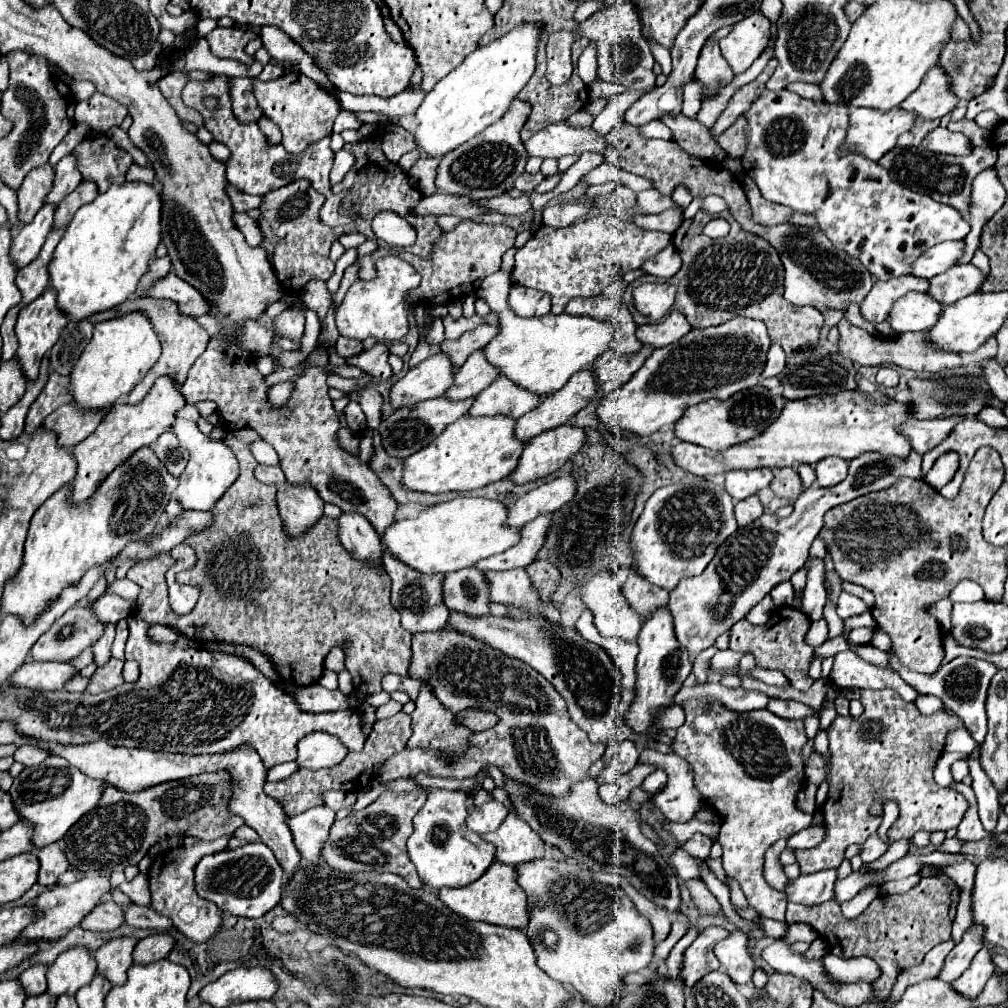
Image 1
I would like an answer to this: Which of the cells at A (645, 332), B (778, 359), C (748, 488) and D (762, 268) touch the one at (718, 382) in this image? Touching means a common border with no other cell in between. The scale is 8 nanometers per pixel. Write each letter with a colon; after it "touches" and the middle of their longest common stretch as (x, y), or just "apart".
A: touches (674, 342)
B: touches (766, 360)
C: apart
D: touches (743, 316)

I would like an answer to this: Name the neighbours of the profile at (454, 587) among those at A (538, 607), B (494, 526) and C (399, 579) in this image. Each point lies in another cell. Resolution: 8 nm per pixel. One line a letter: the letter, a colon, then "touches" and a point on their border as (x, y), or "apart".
A: touches (487, 584)
B: touches (459, 569)
C: touches (442, 596)

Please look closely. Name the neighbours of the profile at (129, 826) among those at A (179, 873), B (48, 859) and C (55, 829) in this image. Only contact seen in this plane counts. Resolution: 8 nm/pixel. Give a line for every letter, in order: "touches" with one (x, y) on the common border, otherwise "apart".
A: touches (214, 839)
B: touches (66, 855)
C: touches (85, 814)

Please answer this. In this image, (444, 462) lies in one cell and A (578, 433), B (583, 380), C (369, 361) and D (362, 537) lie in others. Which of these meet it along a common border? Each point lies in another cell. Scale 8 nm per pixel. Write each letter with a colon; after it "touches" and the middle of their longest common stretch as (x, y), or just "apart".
A: touches (518, 460)
B: touches (515, 435)
C: apart
D: apart

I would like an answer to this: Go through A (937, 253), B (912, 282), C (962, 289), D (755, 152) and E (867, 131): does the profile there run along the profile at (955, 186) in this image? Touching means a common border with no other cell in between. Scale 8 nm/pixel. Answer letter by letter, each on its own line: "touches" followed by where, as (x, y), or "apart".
A: apart
B: apart
C: apart
D: touches (919, 191)
E: touches (886, 152)

